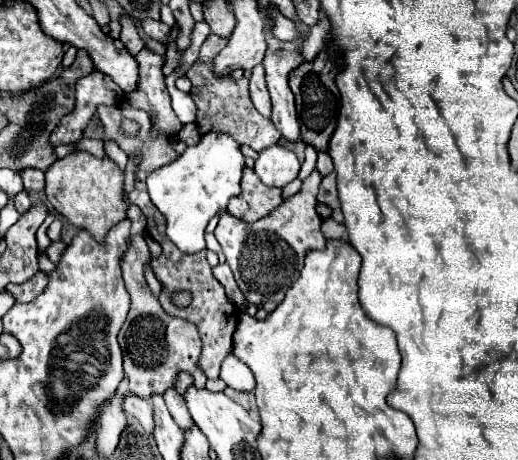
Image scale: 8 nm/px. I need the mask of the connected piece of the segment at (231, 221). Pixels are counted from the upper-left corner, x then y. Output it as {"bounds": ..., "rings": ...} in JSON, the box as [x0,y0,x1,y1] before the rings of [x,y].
{"bounds":[215,168,325,304],"rings":[[[317,168],[307,180],[303,180],[301,190],[287,198],[279,208],[259,218],[257,222],[243,222],[229,212],[219,212],[219,224],[215,228],[215,238],[223,248],[227,264],[233,276],[251,304],[273,302],[279,304],[285,298],[287,288],[299,278],[305,254],[309,250],[323,250],[325,238],[321,234],[321,218],[315,212],[317,190],[321,184],[321,174]]]}

